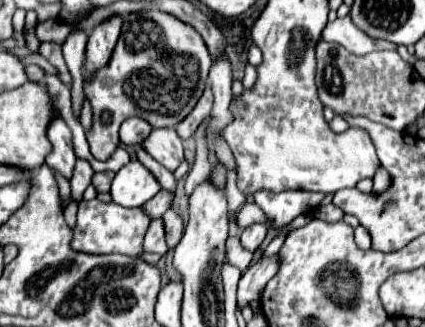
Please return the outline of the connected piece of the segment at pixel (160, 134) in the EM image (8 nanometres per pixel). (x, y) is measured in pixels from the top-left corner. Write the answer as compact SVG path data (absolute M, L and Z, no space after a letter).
M173 127L153 129L151 135L141 143L151 157L155 157L169 171L175 171L183 163L183 145Z

